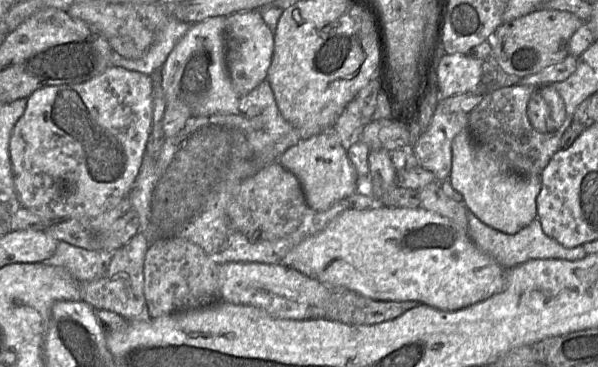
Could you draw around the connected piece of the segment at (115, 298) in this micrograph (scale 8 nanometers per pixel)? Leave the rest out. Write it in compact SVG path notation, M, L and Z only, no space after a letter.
M138 232L127 244L110 255L108 267L100 278L81 283L82 300L95 309L115 312L127 321L150 320L144 295L144 261L147 250L146 239Z

